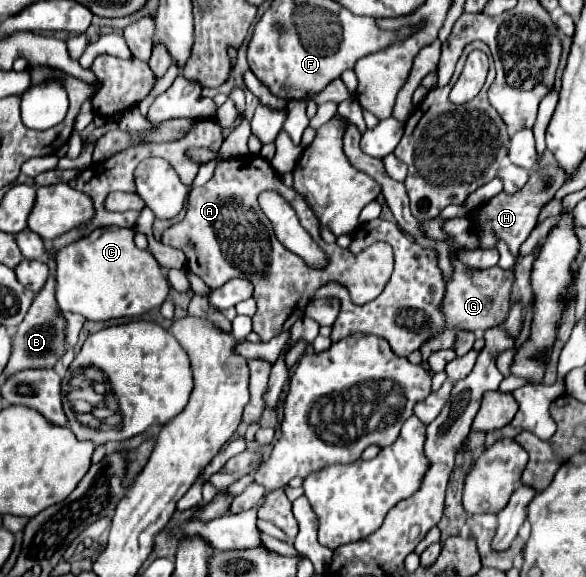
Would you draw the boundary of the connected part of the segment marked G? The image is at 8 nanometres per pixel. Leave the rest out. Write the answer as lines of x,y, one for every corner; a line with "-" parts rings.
451,254
453,258
453,266
455,266
455,274
451,278
451,282
447,284
447,294
443,300
443,308
447,314
447,330
443,334
439,334
439,338
431,338
431,342
425,342
421,348
423,354
423,362
427,362
427,358
445,348
451,346
455,340
455,332
457,330
487,330
491,326
497,326
499,322
505,320
507,310
511,306
509,302
509,294
511,294
511,286
513,286
513,272
511,270
501,270
499,266
493,266
489,270
469,270
465,268
455,254

